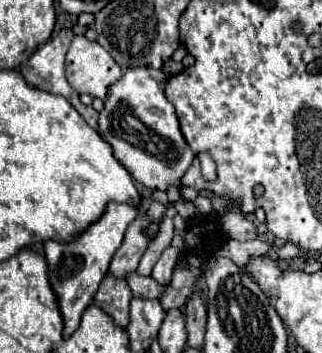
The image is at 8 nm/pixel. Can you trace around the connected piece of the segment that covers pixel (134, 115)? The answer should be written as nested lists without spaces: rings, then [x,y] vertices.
[[[149,66],[127,68],[123,78],[109,88],[109,98],[105,98],[105,108],[99,114],[99,128],[103,132],[103,138],[111,144],[115,158],[127,168],[133,180],[145,186],[147,190],[167,190],[169,184],[181,186],[181,174],[185,174],[185,170],[195,158],[189,146],[185,146],[185,138],[181,138],[175,110],[163,94],[165,82],[167,82],[167,76],[161,70],[155,70]]]

